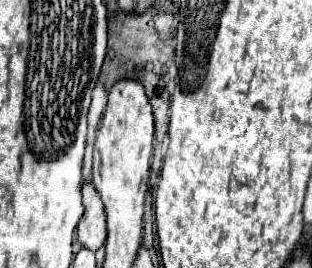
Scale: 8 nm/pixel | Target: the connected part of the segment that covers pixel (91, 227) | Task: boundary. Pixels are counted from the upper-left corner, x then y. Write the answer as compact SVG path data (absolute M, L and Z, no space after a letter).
M83 184L83 206L85 206L85 214L77 226L77 238L87 250L95 252L105 244L107 230L105 230L103 204L93 184Z

